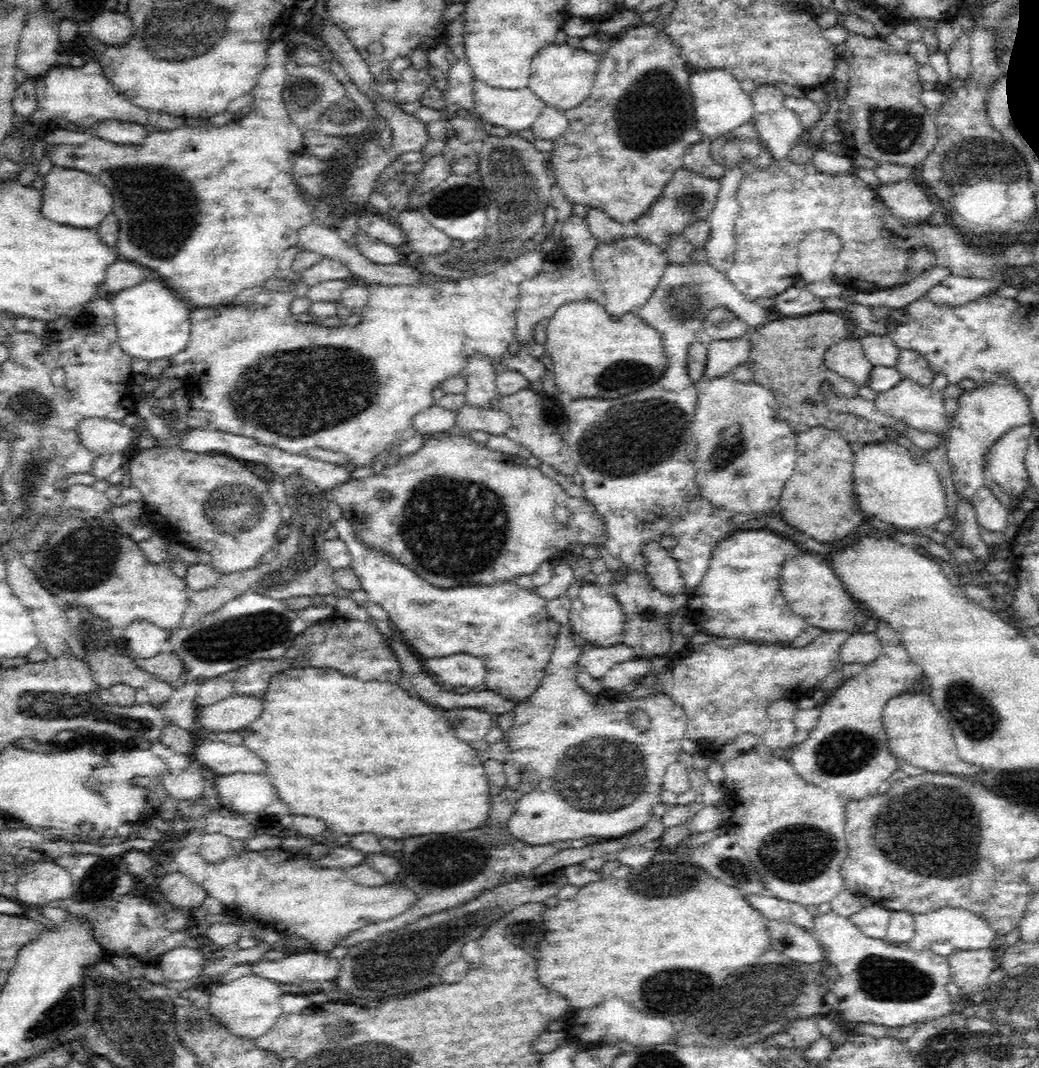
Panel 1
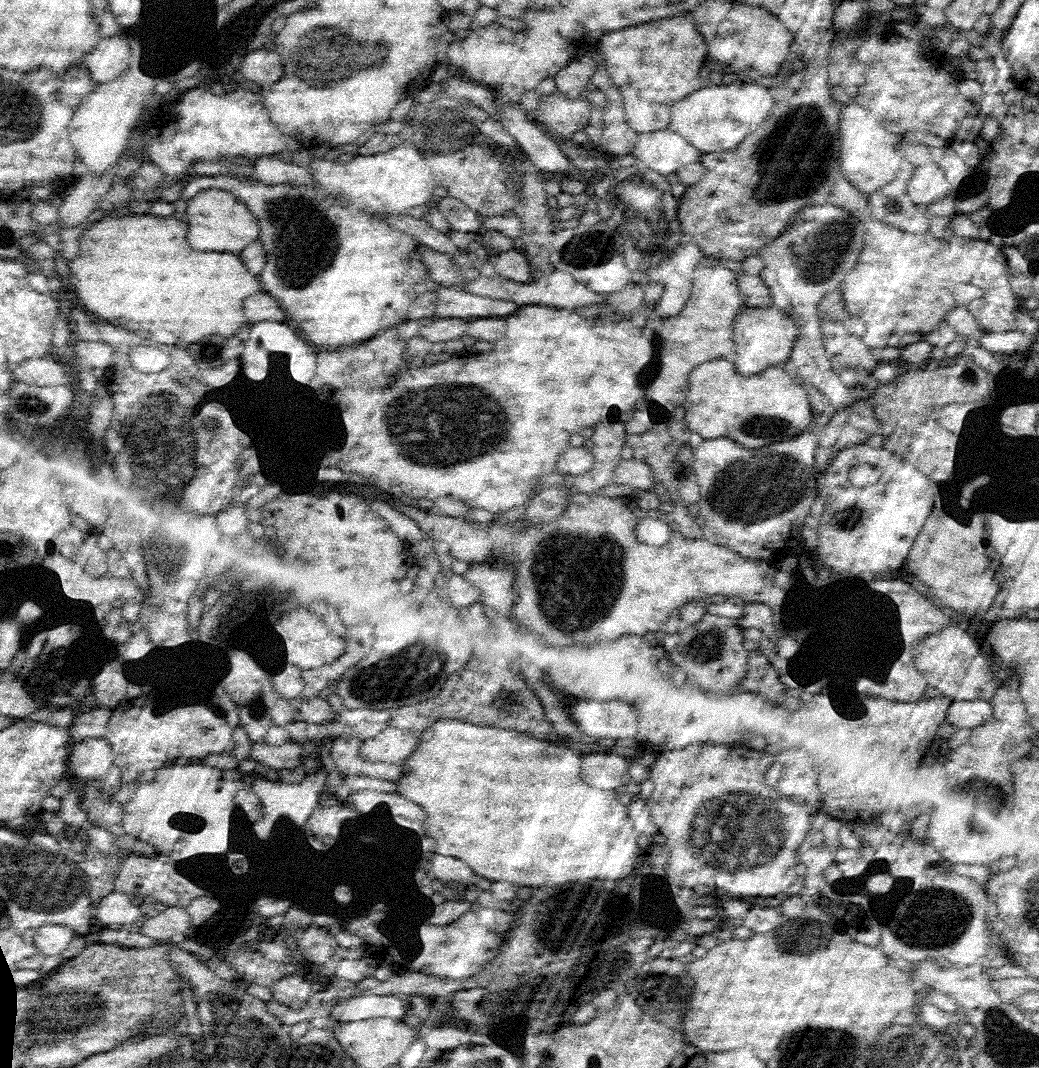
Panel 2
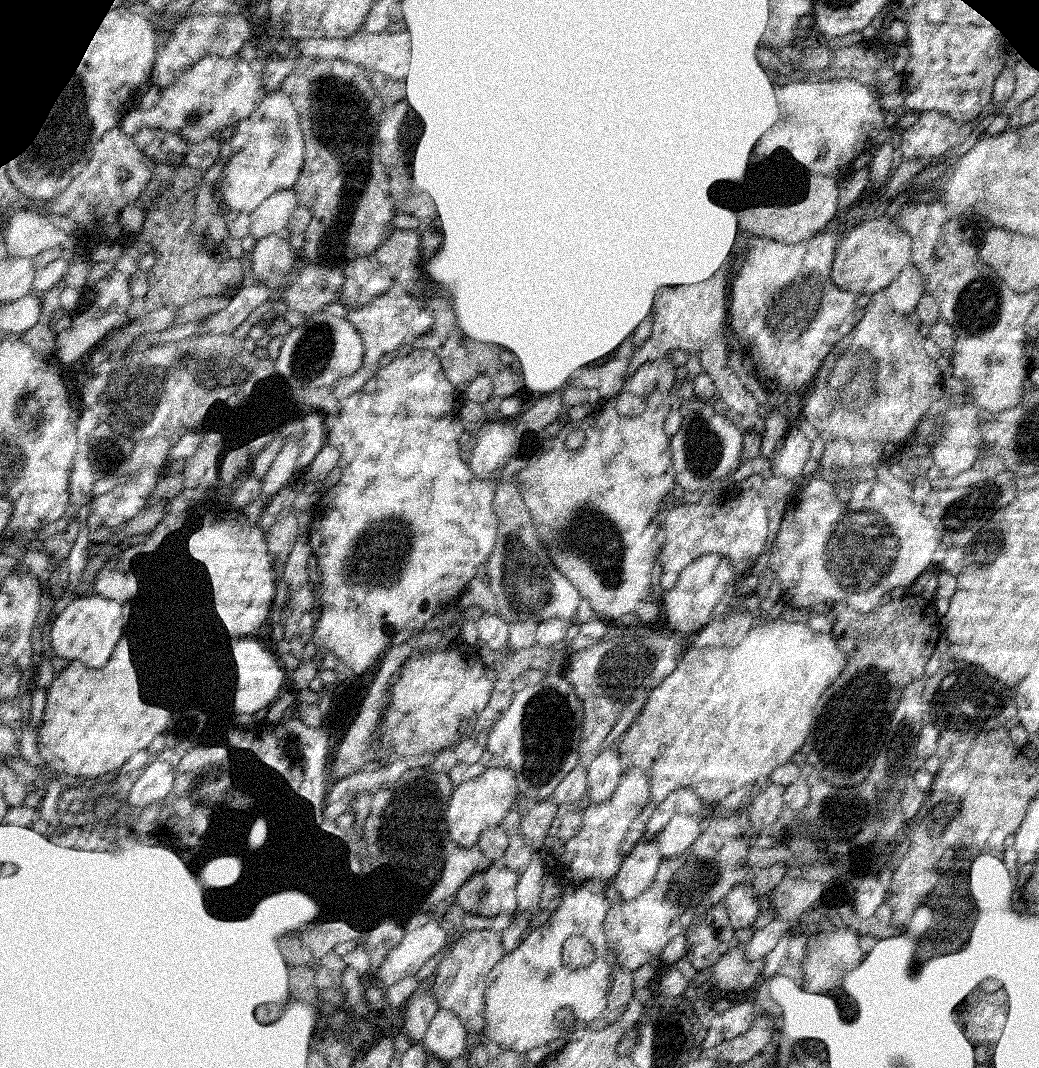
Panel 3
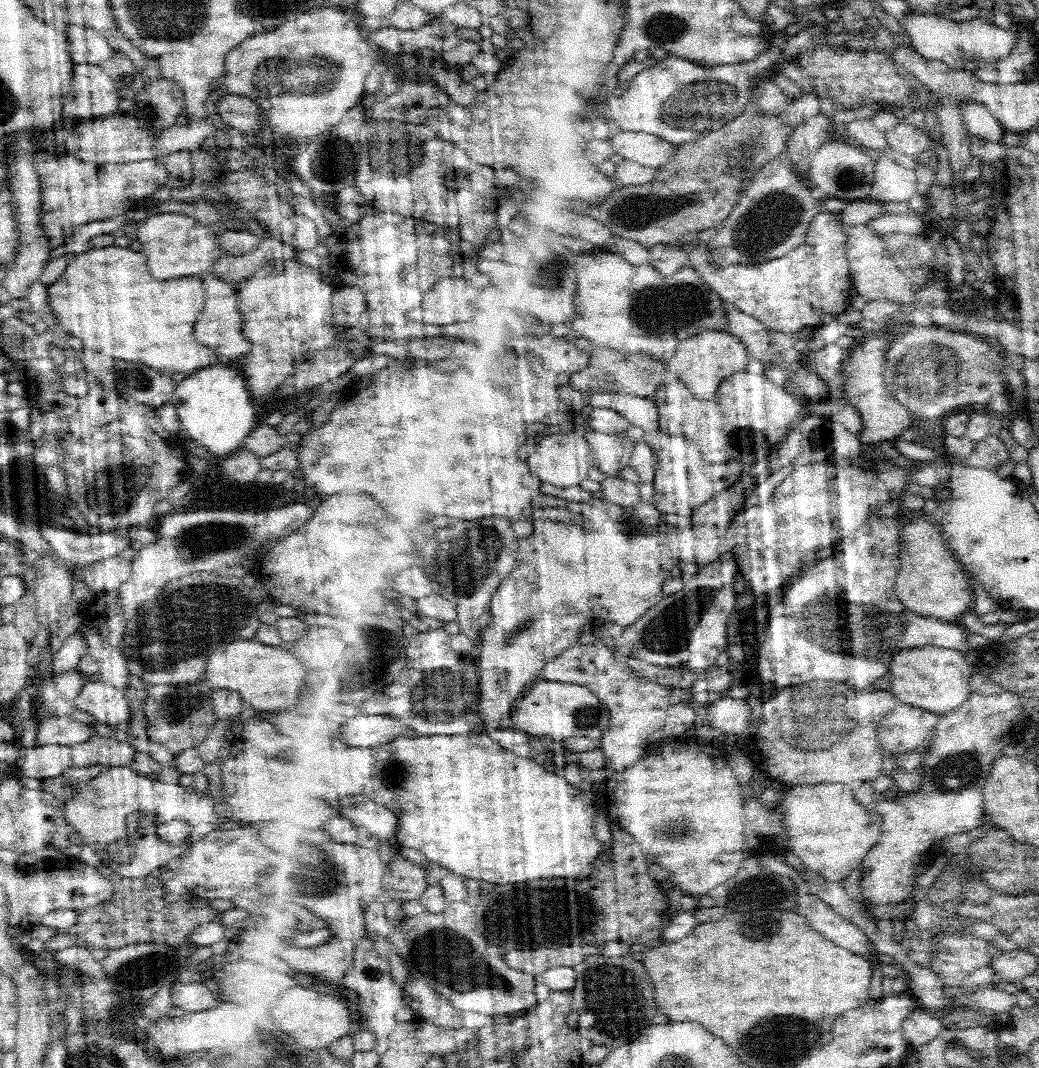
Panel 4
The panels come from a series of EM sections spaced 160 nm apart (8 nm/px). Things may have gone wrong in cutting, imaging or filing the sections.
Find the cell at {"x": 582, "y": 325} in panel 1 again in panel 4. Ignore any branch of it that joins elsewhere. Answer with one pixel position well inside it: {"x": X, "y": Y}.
{"x": 748, "y": 418}

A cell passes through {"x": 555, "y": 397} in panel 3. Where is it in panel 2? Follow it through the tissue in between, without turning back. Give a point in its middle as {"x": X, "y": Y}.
{"x": 634, "y": 473}

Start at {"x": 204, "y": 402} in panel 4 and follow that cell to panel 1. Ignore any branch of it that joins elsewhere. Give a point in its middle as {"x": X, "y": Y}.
{"x": 153, "y": 324}

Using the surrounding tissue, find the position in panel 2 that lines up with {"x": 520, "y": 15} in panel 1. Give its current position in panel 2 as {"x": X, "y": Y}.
{"x": 665, "y": 58}

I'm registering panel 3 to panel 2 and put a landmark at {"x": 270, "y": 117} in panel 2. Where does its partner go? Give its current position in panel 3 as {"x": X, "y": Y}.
{"x": 22, "y": 538}

